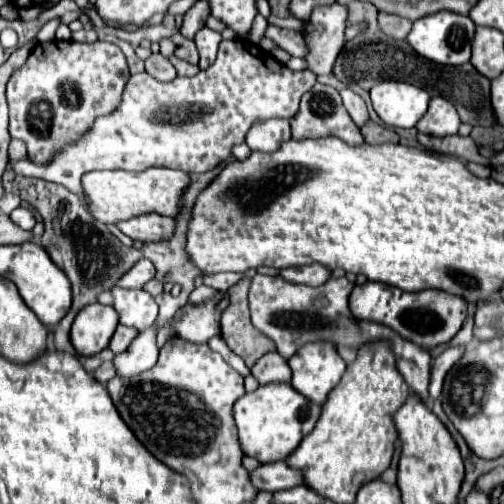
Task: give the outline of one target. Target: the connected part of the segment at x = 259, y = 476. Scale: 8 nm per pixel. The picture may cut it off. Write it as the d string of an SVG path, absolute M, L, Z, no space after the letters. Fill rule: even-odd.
M285 461L265 463L257 469L249 471L249 479L255 489L259 491L279 491L279 489L291 489L295 485L303 483L303 477L297 469L287 467Z

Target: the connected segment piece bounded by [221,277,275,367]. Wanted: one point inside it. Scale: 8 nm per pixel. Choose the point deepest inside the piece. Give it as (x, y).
(236, 329)

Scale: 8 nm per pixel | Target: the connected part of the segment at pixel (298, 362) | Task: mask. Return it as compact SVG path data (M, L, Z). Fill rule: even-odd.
M307 343L303 345L303 349L299 349L299 353L295 353L295 357L289 359L289 367L293 371L293 379L291 379L291 385L301 393L305 395L309 401L313 401L315 405L323 405L329 391L339 383L339 379L343 377L345 369L347 369L347 363L341 359L341 355L337 353L335 345L331 343Z

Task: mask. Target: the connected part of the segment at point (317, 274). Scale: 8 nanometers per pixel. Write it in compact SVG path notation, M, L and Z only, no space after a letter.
M303 265L303 267L285 267L279 271L279 277L289 283L301 283L309 287L319 287L329 279L331 271L323 269L323 265Z

